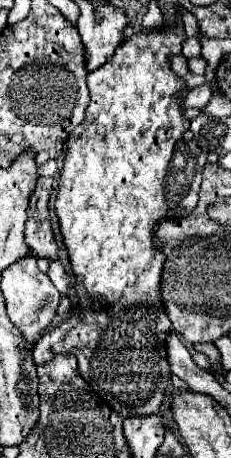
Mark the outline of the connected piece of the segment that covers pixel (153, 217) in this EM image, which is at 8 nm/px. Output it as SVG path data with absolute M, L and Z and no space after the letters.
M179 21L179 25L163 25L157 29L147 29L147 31L139 31L137 35L129 37L129 41L121 43L115 51L115 55L111 57L111 61L95 71L91 71L87 75L87 85L89 85L89 107L85 111L85 119L79 127L75 127L69 133L67 139L67 153L65 153L65 161L63 161L63 169L61 169L61 179L57 185L57 201L55 201L55 211L59 217L59 225L61 225L61 233L69 251L69 261L71 261L71 269L75 273L75 289L77 289L77 299L79 299L79 309L73 315L69 315L69 319L65 319L63 323L59 323L55 329L51 329L47 335L43 335L33 349L33 357L37 365L43 365L47 361L51 361L57 353L73 353L77 357L79 363L79 373L81 377L91 385L91 389L107 401L107 405L111 405L121 417L127 415L151 415L157 413L157 409L161 407L161 403L165 401L165 395L169 393L169 379L171 379L171 369L167 363L167 353L165 353L165 339L167 333L171 331L171 323L165 315L163 309L163 301L161 301L161 293L159 293L159 279L161 279L161 269L163 269L163 257L157 257L157 249L153 245L153 229L155 225L165 219L165 217L185 217L189 215L195 205L197 205L197 193L199 193L199 185L201 185L201 171L205 165L205 153L197 147L193 133L189 131L189 119L185 117L185 109L183 109L183 101L177 99L177 93L187 93L187 85L185 81L171 69L171 57L173 55L181 55L181 43L187 39L183 23Z

